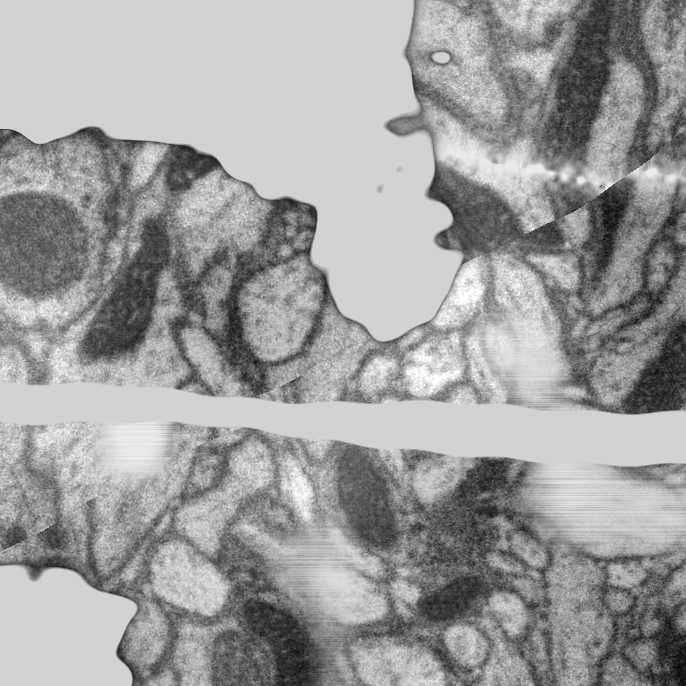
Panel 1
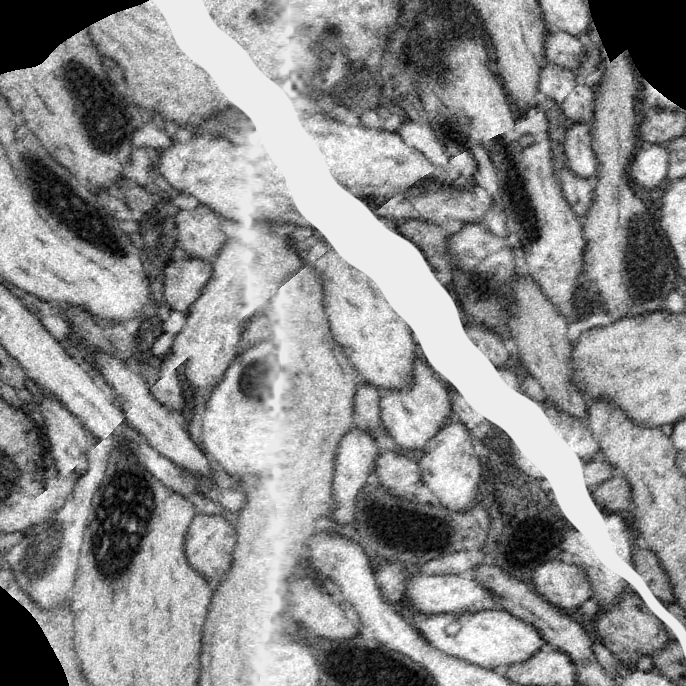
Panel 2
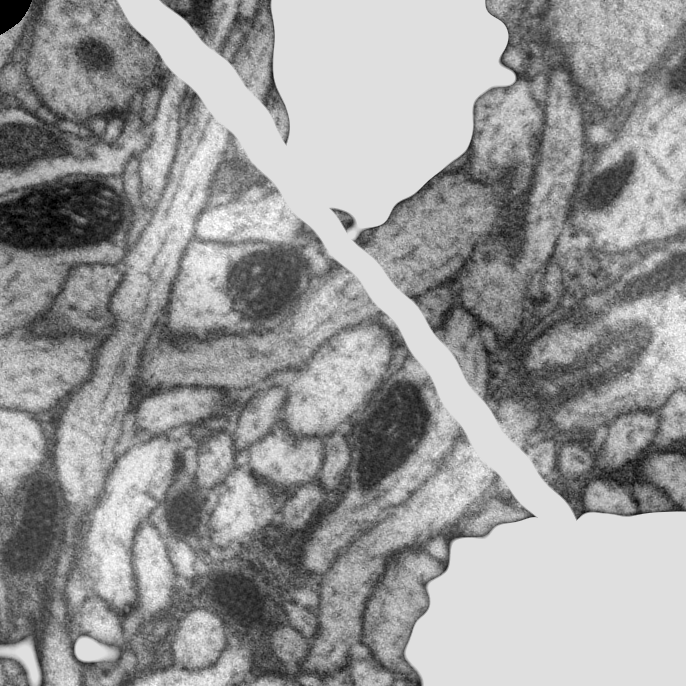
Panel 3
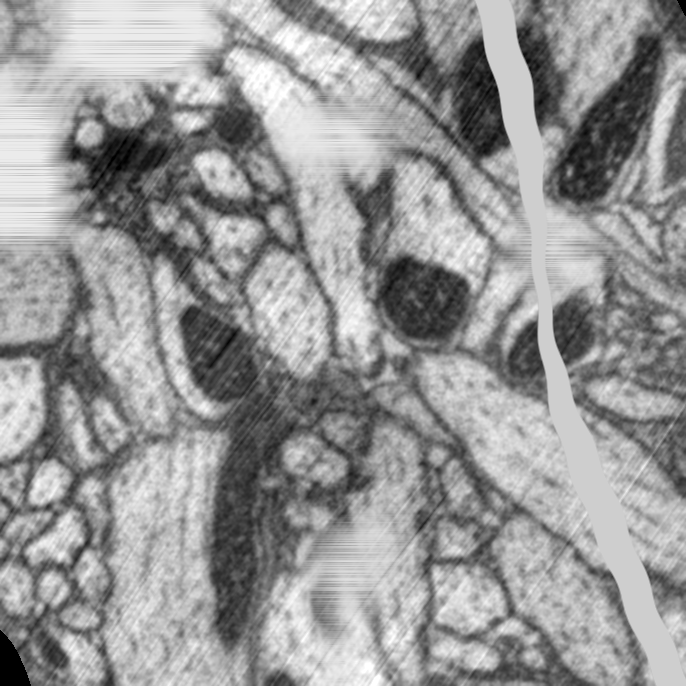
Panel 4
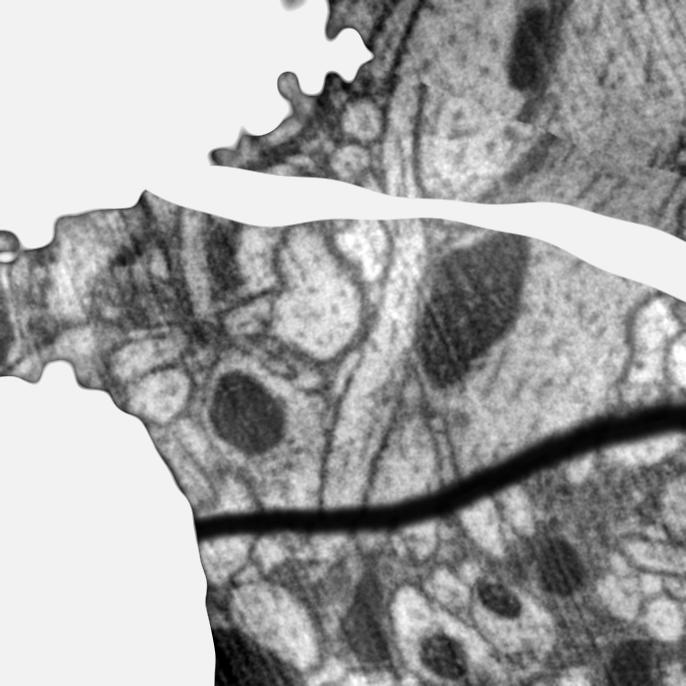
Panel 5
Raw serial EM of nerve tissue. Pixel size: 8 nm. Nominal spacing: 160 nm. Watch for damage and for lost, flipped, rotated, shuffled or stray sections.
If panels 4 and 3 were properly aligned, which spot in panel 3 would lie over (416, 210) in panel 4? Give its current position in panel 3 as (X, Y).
(168, 341)

